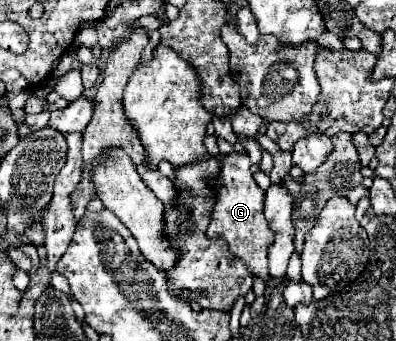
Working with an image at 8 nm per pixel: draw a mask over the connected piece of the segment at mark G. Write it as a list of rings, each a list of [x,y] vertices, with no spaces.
[[[233,151],[229,155],[223,155],[221,157],[221,171],[219,175],[213,179],[211,187],[215,189],[215,205],[213,205],[213,213],[211,213],[211,225],[209,225],[209,239],[215,239],[215,237],[221,237],[227,241],[229,245],[229,251],[233,255],[237,255],[249,269],[251,273],[255,273],[257,277],[261,277],[263,281],[269,281],[265,279],[265,271],[267,271],[267,249],[269,249],[269,243],[273,243],[273,231],[269,229],[267,221],[265,221],[265,215],[263,215],[263,201],[265,201],[265,191],[257,187],[257,183],[253,181],[253,175],[249,171],[251,167],[251,161],[249,161],[249,155],[245,151]]]

